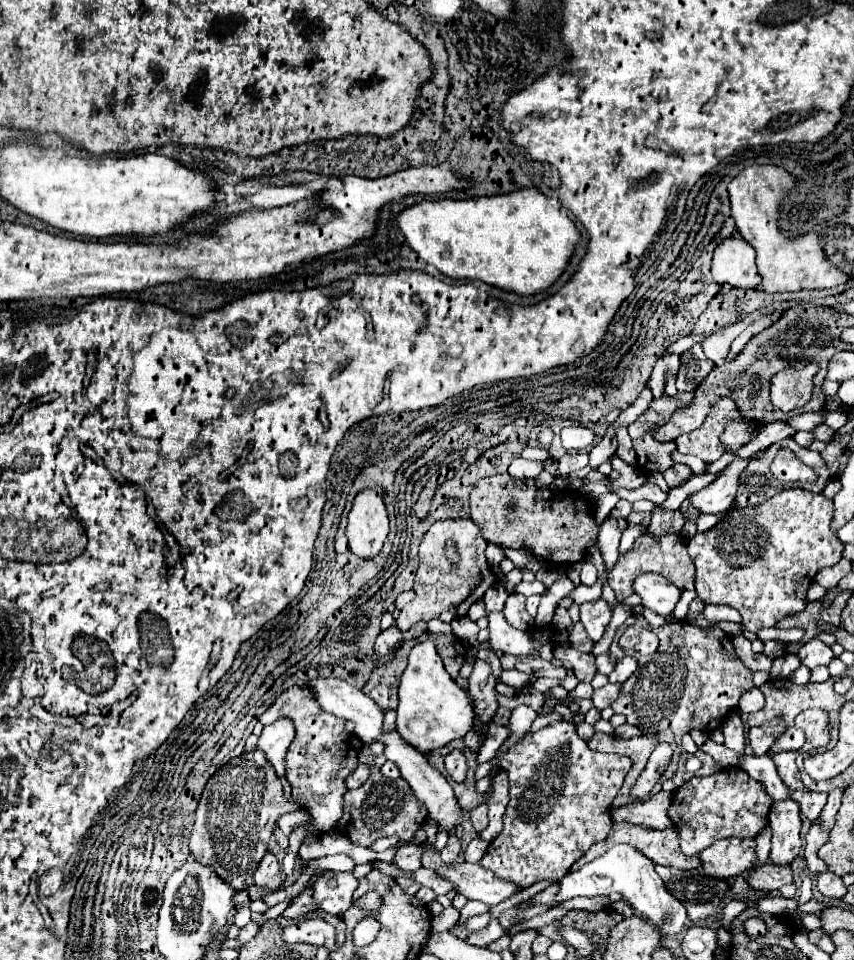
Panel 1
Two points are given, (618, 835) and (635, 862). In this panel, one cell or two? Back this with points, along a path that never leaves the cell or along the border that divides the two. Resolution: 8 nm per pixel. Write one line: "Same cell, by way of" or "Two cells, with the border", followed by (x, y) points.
Two cells, with the border (570, 871), (577, 872), (584, 864), (592, 862), (592, 860), (604, 854), (612, 846), (623, 843), (634, 846), (644, 856), (650, 858), (655, 865)

